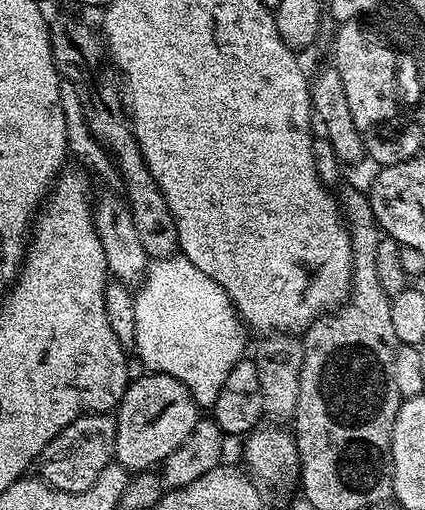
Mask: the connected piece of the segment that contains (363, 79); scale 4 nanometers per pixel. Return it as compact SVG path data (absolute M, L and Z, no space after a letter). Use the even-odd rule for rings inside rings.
M349 20L338 24L338 33L334 36L334 60L332 67L340 70L340 79L344 81L344 95L348 97L348 107L352 110L352 122L363 130L374 130L377 124L390 120L400 110L400 100L392 102L370 102L370 94L386 94L390 92L390 78L392 78L390 55L386 49L376 46L360 46L358 32L363 25L356 20Z

